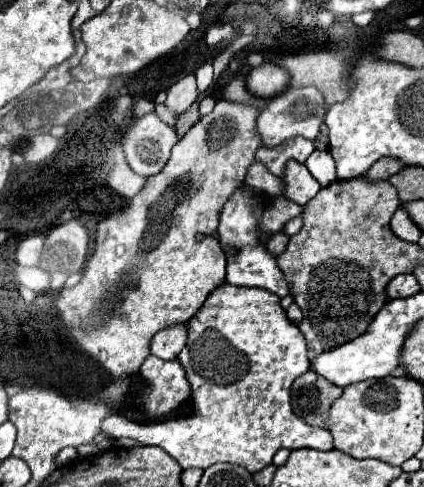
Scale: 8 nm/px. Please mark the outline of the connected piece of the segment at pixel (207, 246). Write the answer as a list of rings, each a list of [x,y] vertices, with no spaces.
[[[220,100],[216,104],[216,108],[212,110],[212,114],[208,116],[202,116],[202,120],[198,124],[194,124],[180,140],[178,144],[172,148],[172,154],[170,154],[170,160],[166,162],[166,166],[162,168],[162,172],[150,176],[144,184],[144,188],[128,202],[126,208],[122,208],[120,212],[112,214],[110,218],[102,220],[98,224],[98,234],[96,234],[96,246],[94,246],[94,254],[88,258],[86,262],[86,268],[84,268],[84,274],[80,278],[80,282],[72,288],[64,288],[56,294],[56,300],[54,300],[54,306],[60,314],[60,320],[64,322],[66,326],[66,332],[68,336],[76,342],[76,346],[86,352],[90,358],[94,358],[98,364],[102,364],[112,378],[122,378],[122,376],[132,376],[132,374],[138,374],[142,362],[150,356],[150,342],[154,338],[156,332],[168,328],[168,326],[174,326],[174,324],[182,324],[182,322],[188,322],[198,310],[200,306],[204,304],[204,300],[208,298],[208,294],[224,280],[226,276],[226,254],[222,252],[222,246],[216,238],[216,226],[218,226],[218,218],[220,218],[220,210],[222,206],[226,204],[226,200],[232,196],[232,192],[244,182],[244,176],[246,176],[246,170],[248,166],[254,162],[254,154],[256,150],[262,146],[262,140],[256,132],[256,118],[258,118],[260,110],[254,108],[254,106],[246,106],[246,104],[232,104],[232,102],[226,102],[226,100]]]

